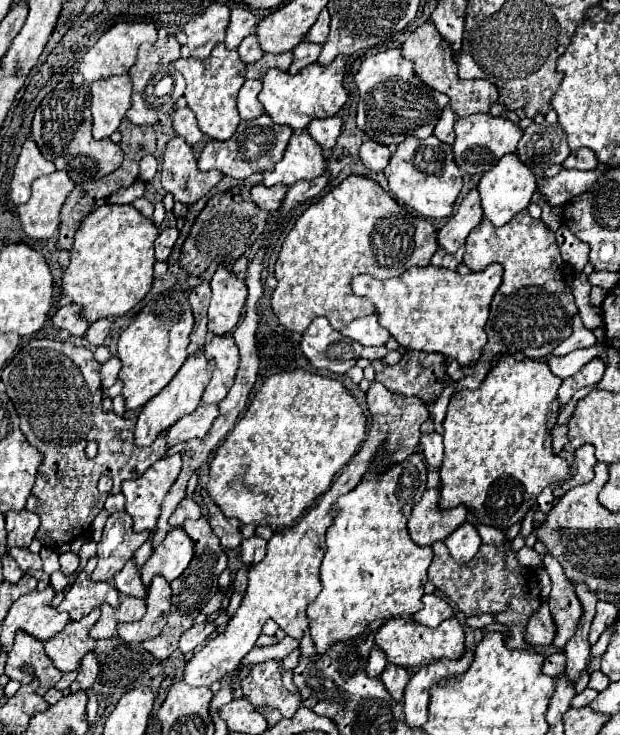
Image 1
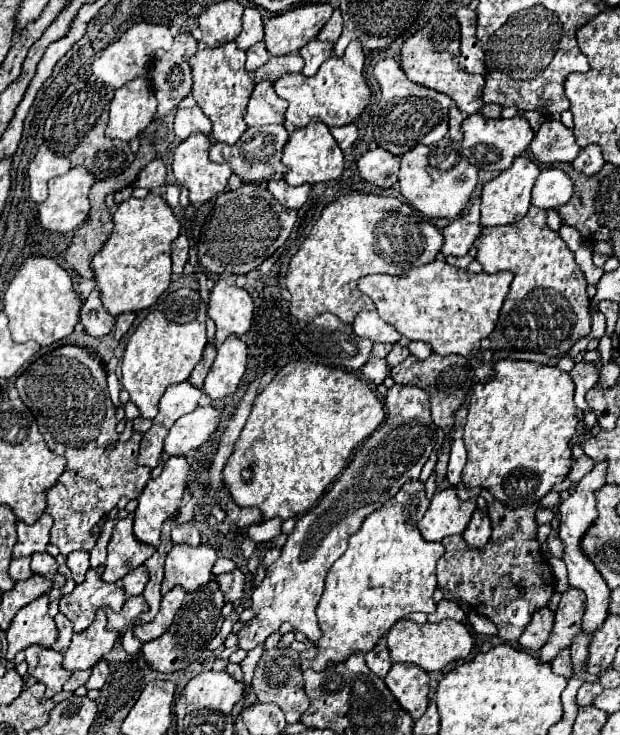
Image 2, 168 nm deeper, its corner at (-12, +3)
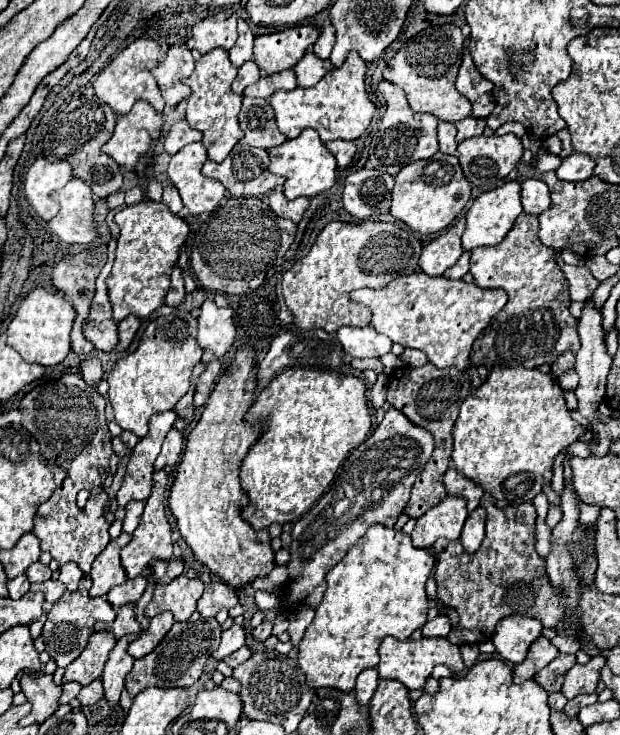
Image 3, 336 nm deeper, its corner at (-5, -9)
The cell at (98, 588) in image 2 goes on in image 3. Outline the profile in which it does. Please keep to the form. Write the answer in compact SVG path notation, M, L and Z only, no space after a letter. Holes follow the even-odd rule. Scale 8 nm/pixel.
M83 576L79 588L75 592L65 592L61 600L53 604L53 608L47 614L45 626L43 626L43 638L45 638L45 650L51 658L55 658L57 666L67 666L71 660L75 660L81 650L85 648L89 636L93 634L93 624L97 620L103 620L105 624L113 624L115 620L115 608L107 602L107 598L91 598L89 596L91 578Z

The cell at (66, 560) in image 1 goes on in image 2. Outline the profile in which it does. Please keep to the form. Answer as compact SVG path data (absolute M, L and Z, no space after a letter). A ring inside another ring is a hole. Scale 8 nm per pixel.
M76 550L76 552L68 554L68 562L66 562L66 566L70 568L72 578L74 578L74 582L76 582L76 584L84 582L84 574L86 574L86 570L90 568L88 554L86 554L86 552L82 552L82 550Z

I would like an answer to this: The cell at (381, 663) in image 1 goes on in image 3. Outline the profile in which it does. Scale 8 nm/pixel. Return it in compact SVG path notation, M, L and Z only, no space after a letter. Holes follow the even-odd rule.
M369 668L369 670L361 672L361 676L357 678L357 686L355 686L357 702L359 704L367 704L371 700L371 696L375 694L377 684L379 684L379 674L377 674L375 668Z

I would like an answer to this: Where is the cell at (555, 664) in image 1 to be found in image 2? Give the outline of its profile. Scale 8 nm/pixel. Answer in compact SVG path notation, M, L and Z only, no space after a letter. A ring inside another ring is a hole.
M562 650L552 662L550 662L552 670L558 674L558 676L564 676L564 678L570 678L572 676L572 660L570 660L570 650Z

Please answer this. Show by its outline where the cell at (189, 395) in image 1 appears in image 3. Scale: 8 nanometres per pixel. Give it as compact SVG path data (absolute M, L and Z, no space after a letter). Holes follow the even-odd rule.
M159 412L149 422L149 432L133 448L131 460L127 464L127 474L123 486L117 492L119 508L125 508L129 500L147 500L153 486L153 462L161 452L165 434L173 428L177 412Z

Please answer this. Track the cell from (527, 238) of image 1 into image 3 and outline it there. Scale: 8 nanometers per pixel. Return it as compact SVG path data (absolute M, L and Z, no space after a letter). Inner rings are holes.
M521 214L515 220L513 228L507 232L507 236L501 244L471 250L471 274L477 282L477 286L481 286L481 288L503 288L509 296L507 306L493 318L487 332L483 330L481 336L473 344L471 362L475 366L537 368L541 364L553 364L553 360L557 360L557 356L561 356L565 352L577 352L577 348L579 348L577 320L569 312L571 298L569 298L569 286L567 286L565 274L555 260L555 250L541 244L541 240L537 238L537 230L539 230L537 216Z

